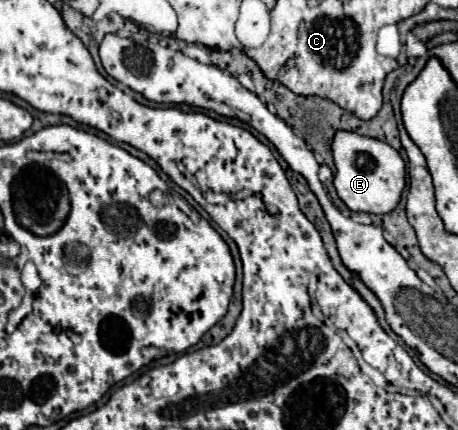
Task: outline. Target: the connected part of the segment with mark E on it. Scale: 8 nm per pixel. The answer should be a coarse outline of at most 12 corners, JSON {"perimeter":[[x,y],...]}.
{"perimeter":[[360,133],[332,141],[350,211],[390,213],[406,185],[396,149]]}

